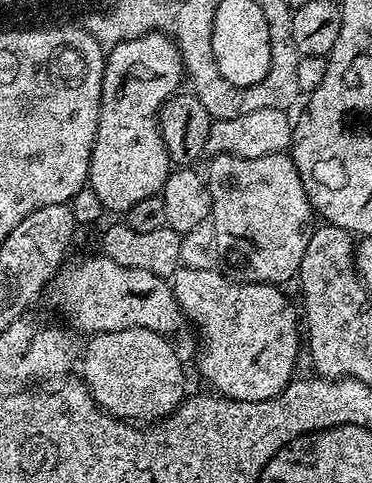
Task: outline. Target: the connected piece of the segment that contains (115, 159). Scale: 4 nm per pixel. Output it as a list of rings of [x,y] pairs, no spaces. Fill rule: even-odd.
[[[152,29],[148,34],[139,35],[133,40],[122,40],[116,48],[107,52],[104,61],[98,133],[90,157],[87,186],[98,193],[98,201],[102,201],[105,212],[108,213],[126,212],[135,202],[143,201],[151,195],[159,195],[166,185],[170,160],[164,139],[160,136],[157,116],[160,108],[181,90],[180,78],[183,80],[186,74],[175,42],[167,34],[159,35],[157,31]]]

